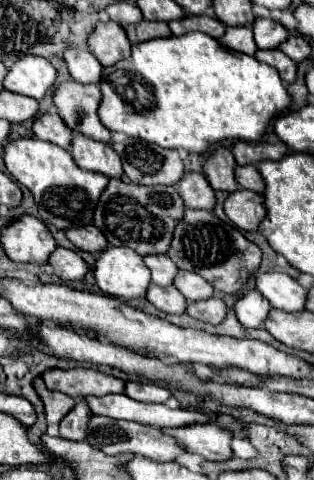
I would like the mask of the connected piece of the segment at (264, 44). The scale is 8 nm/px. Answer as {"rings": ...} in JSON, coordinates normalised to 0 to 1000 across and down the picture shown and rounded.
{"rings":[[[815,35],[809,85],[822,102],[879,102],[911,77],[917,77],[917,65],[892,48],[847,35]]]}

